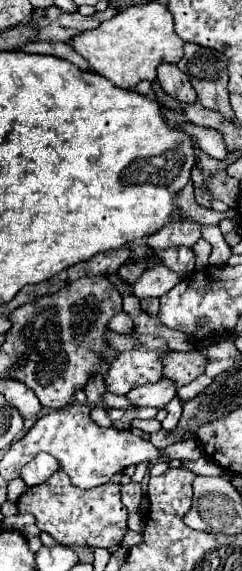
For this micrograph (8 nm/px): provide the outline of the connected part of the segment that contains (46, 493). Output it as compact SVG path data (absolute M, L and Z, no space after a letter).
M65 472L53 474L39 486L27 488L17 502L19 512L31 512L41 532L51 534L63 546L91 546L115 550L127 532L127 508L121 502L121 484L107 482L93 490L79 490Z

